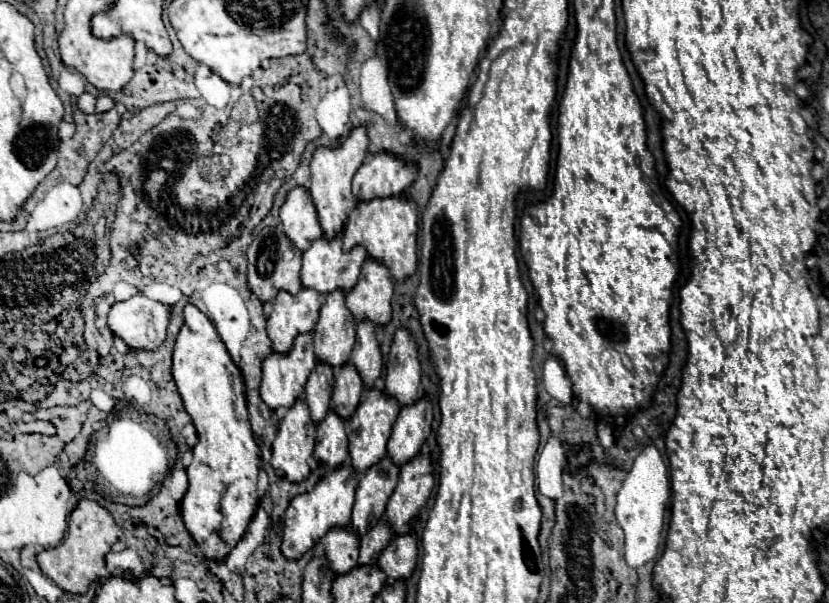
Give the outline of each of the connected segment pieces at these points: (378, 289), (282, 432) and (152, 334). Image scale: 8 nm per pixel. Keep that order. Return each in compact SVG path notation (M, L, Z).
M365 259L357 285L345 293L345 301L355 321L371 319L377 325L385 325L391 319L393 279L389 269L377 259Z
M297 397L293 407L281 419L277 437L273 441L271 465L289 481L307 479L311 455L315 445L315 421L303 397Z
M137 293L127 301L115 303L109 311L109 329L121 337L133 349L157 349L165 341L165 329L169 325L169 311L163 303L151 301L149 297Z

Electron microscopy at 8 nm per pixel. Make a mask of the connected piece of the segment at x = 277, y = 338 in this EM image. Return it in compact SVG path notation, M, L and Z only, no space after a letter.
M303 287L295 295L281 289L271 301L271 315L267 319L267 333L273 341L273 349L285 353L297 333L313 331L321 303L323 295L315 289Z

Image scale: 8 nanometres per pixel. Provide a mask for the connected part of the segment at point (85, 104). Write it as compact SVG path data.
M91 93L79 95L79 101L77 101L77 105L79 105L79 109L81 109L83 113L93 113L93 111L95 111L95 103L97 103L97 99L95 99Z

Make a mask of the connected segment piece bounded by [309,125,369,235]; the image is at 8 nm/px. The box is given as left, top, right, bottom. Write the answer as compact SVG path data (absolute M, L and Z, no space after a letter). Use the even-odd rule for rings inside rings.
M359 125L345 139L341 139L337 147L321 145L313 153L309 191L311 191L313 203L317 207L319 223L323 227L323 233L325 235L335 235L337 231L343 231L343 225L345 225L345 219L347 219L349 211L357 205L355 203L355 197L353 197L353 191L351 191L351 179L353 179L357 167L367 157L367 147L369 147L367 127L365 125Z

